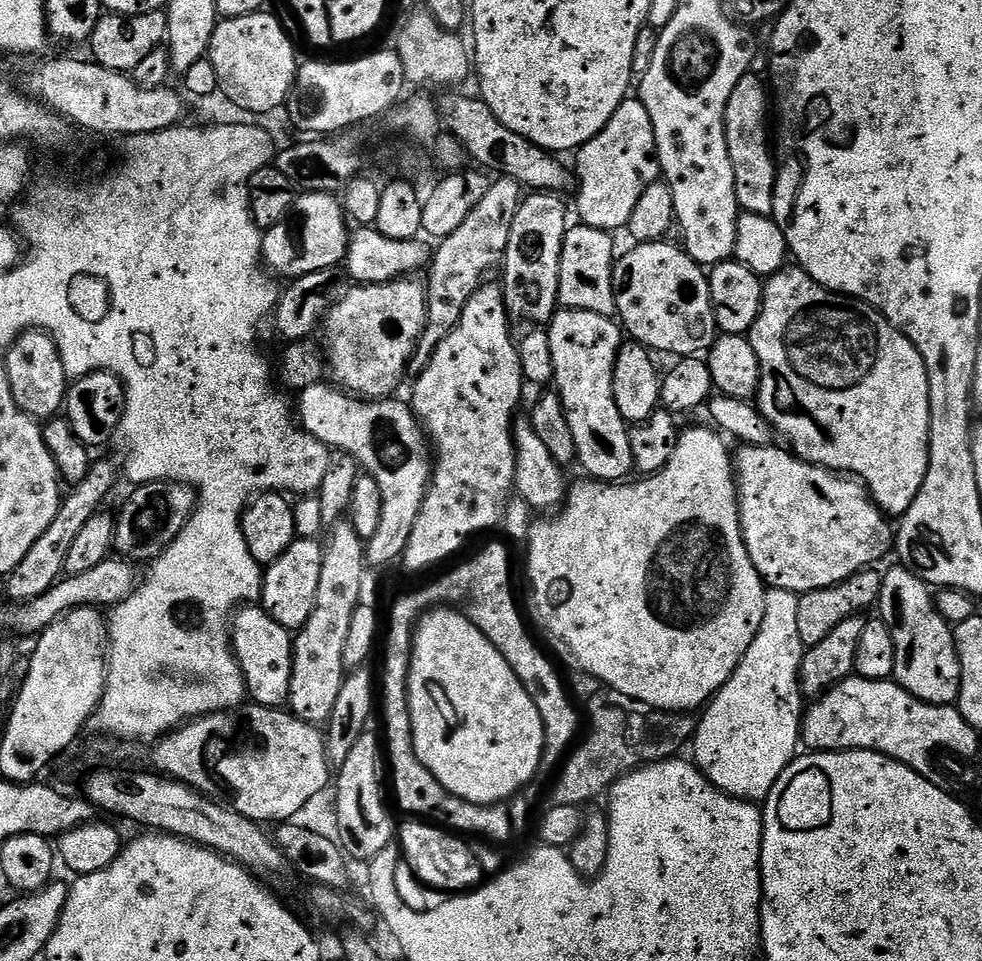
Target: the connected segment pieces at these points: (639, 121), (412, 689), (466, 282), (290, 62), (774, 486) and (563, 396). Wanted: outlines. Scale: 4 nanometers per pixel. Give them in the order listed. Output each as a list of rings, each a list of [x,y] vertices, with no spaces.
[[[639,98],[623,100],[618,110],[614,110],[610,122],[606,122],[606,126],[593,140],[582,145],[574,159],[574,176],[578,181],[574,197],[576,196],[576,212],[580,215],[579,223],[613,234],[619,233],[619,228],[620,231],[627,229],[630,214],[634,214],[634,206],[638,206],[638,198],[642,198],[644,191],[662,176],[660,160],[656,156],[654,122],[650,122],[650,114],[646,114],[644,103]]]
[[[436,606],[420,617],[412,633],[408,705],[416,757],[450,794],[465,802],[503,805],[519,793],[516,792],[519,788],[526,787],[538,776],[544,753],[544,723],[538,706],[534,706],[506,658],[502,658],[490,638],[463,611],[452,606]]]
[[[507,178],[493,179],[482,202],[470,210],[466,222],[435,245],[426,272],[428,317],[424,333],[416,343],[416,352],[408,363],[409,373],[418,374],[428,365],[436,347],[458,326],[462,310],[466,310],[466,302],[470,302],[470,298],[474,298],[477,290],[491,277],[488,275],[492,268],[499,269],[503,265],[506,246],[510,242],[510,226],[514,226],[514,214],[518,214],[521,199],[522,189],[518,182]]]
[[[268,10],[252,12],[249,16],[229,16],[221,19],[214,30],[214,38],[210,38],[210,46],[208,47],[207,60],[214,62],[214,71],[218,73],[218,86],[220,87],[219,95],[225,96],[230,103],[236,108],[241,108],[244,112],[272,112],[275,108],[283,109],[285,107],[288,95],[292,93],[292,87],[296,81],[296,70],[298,67],[298,59],[296,60],[296,48],[292,45],[292,40],[288,37],[286,29],[280,25],[280,20],[276,16],[271,16]]]
[[[745,444],[734,452],[746,550],[765,585],[803,594],[829,588],[858,574],[863,568],[879,565],[879,560],[893,551],[894,524],[881,512],[863,483],[810,464],[787,447],[776,447],[772,444]]]
[[[564,308],[557,311],[546,328],[550,338],[550,354],[554,354],[554,388],[558,393],[570,422],[570,434],[574,434],[576,460],[585,468],[589,477],[601,482],[620,482],[629,471],[633,471],[632,451],[630,450],[630,428],[618,414],[614,402],[614,362],[622,343],[622,328],[611,316],[594,314],[586,310]]]

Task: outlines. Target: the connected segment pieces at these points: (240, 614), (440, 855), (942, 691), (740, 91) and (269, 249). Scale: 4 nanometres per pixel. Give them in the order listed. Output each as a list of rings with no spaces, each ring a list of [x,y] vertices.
[[[244,606],[231,617],[230,639],[236,661],[244,672],[246,696],[251,703],[264,708],[287,705],[292,673],[293,633],[284,628],[260,606]]]
[[[408,818],[405,821],[398,828],[398,848],[402,853],[403,863],[414,870],[421,882],[441,894],[464,894],[475,889],[485,879],[484,868],[467,839],[420,818]]]
[[[895,566],[883,573],[884,581],[878,605],[879,619],[890,630],[894,638],[894,680],[911,696],[917,696],[928,704],[955,705],[960,699],[960,659],[956,653],[956,638],[953,625],[942,618],[936,609],[934,592],[921,576],[903,566]]]
[[[749,74],[741,78],[726,102],[724,129],[730,162],[734,166],[734,190],[741,212],[772,216],[774,210],[774,190],[776,189],[776,169],[778,167],[774,148],[768,145],[768,108],[770,112],[770,92],[759,75]]]
[[[300,192],[288,216],[263,233],[262,264],[269,273],[287,278],[336,268],[345,263],[349,239],[350,224],[343,203],[333,193]]]

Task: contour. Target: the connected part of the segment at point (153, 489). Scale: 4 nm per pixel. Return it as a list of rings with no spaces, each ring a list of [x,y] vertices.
[[[155,480],[131,490],[133,492],[129,494],[120,517],[117,515],[114,520],[114,548],[121,557],[141,556],[144,562],[151,562],[176,541],[178,534],[192,517],[198,503],[198,493],[192,485],[184,484],[180,480]]]

